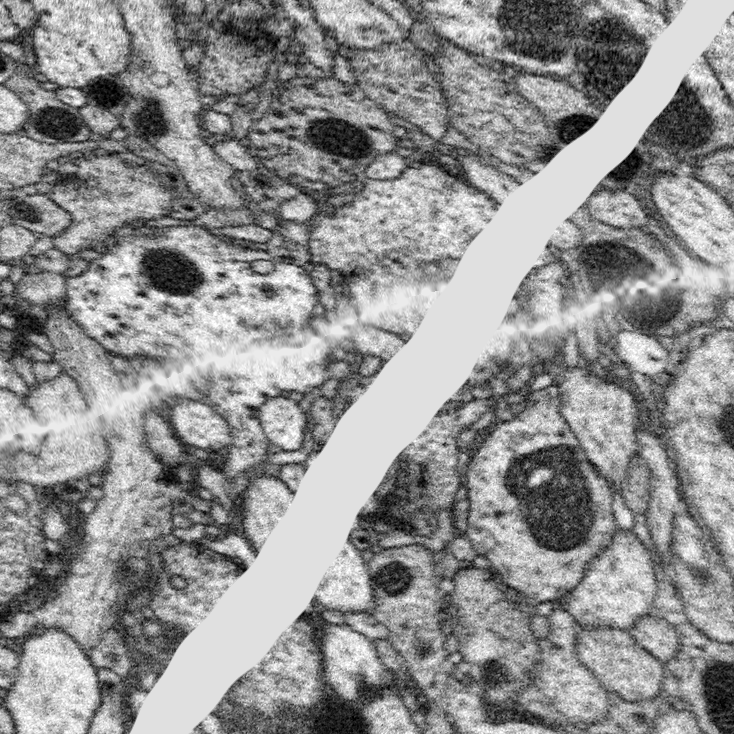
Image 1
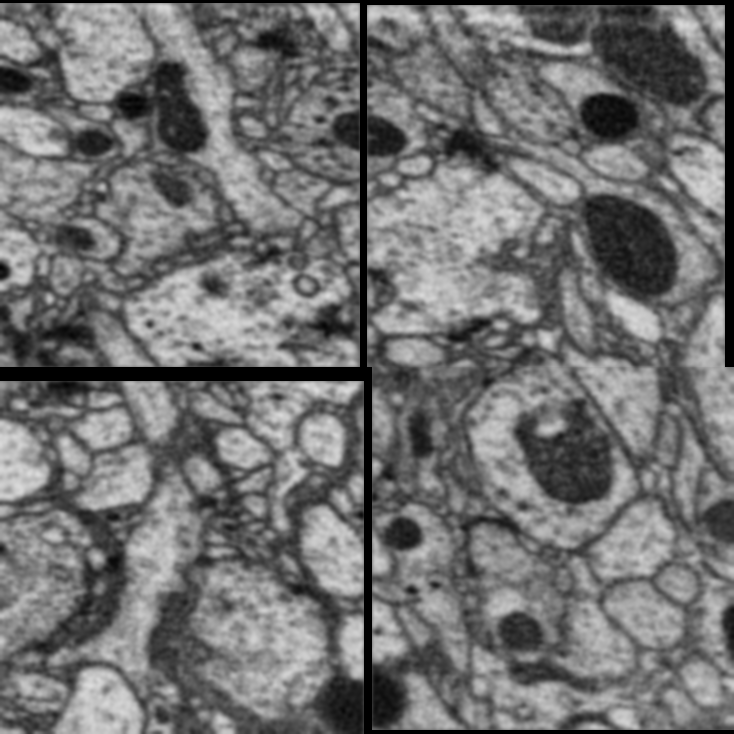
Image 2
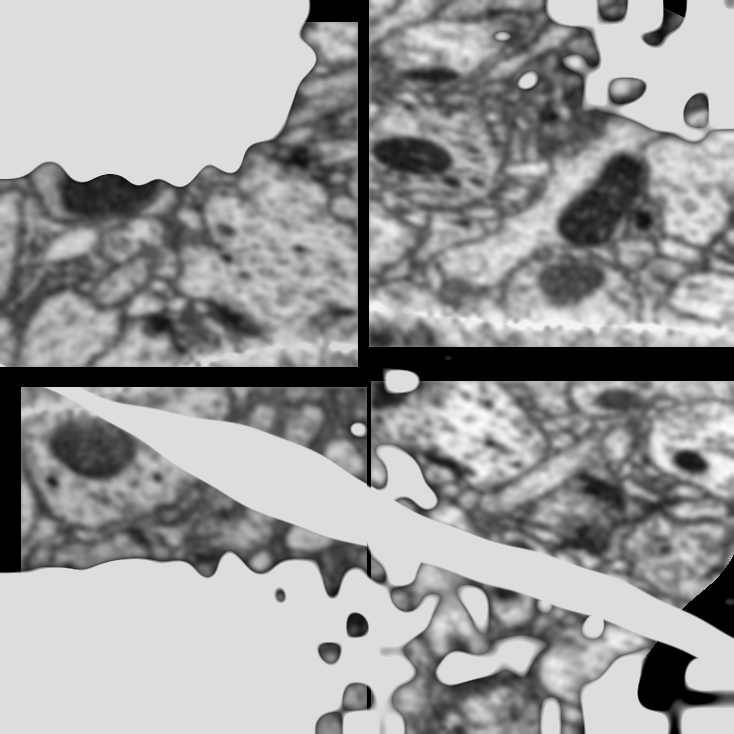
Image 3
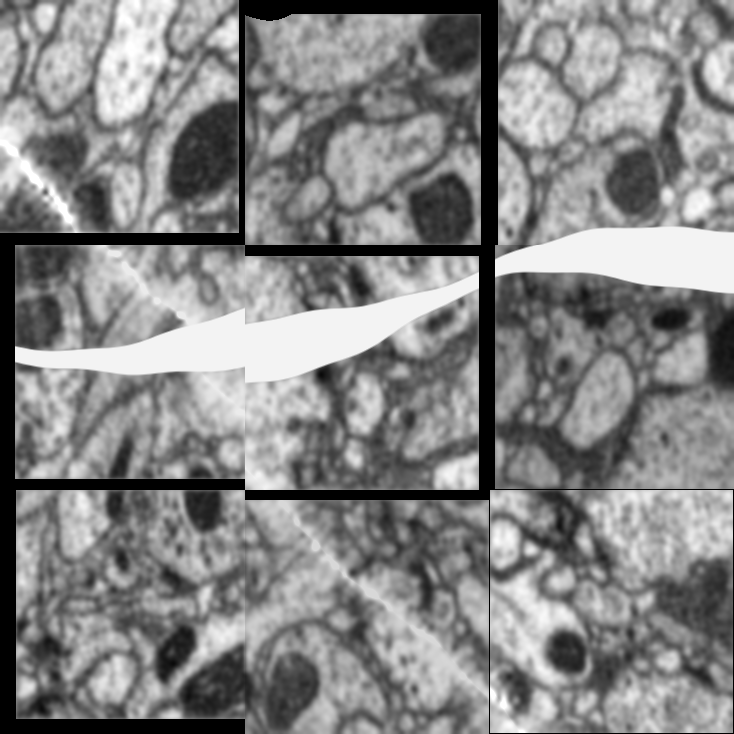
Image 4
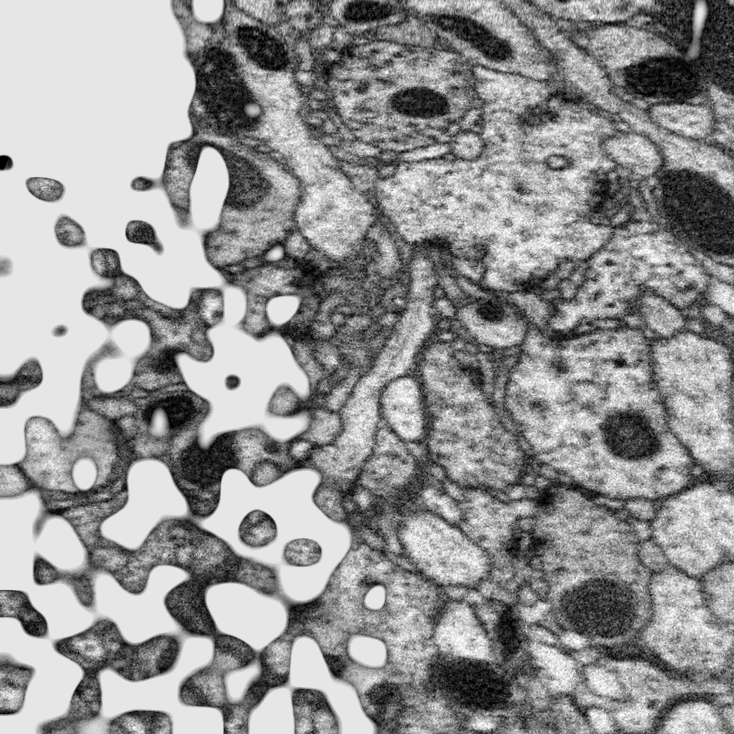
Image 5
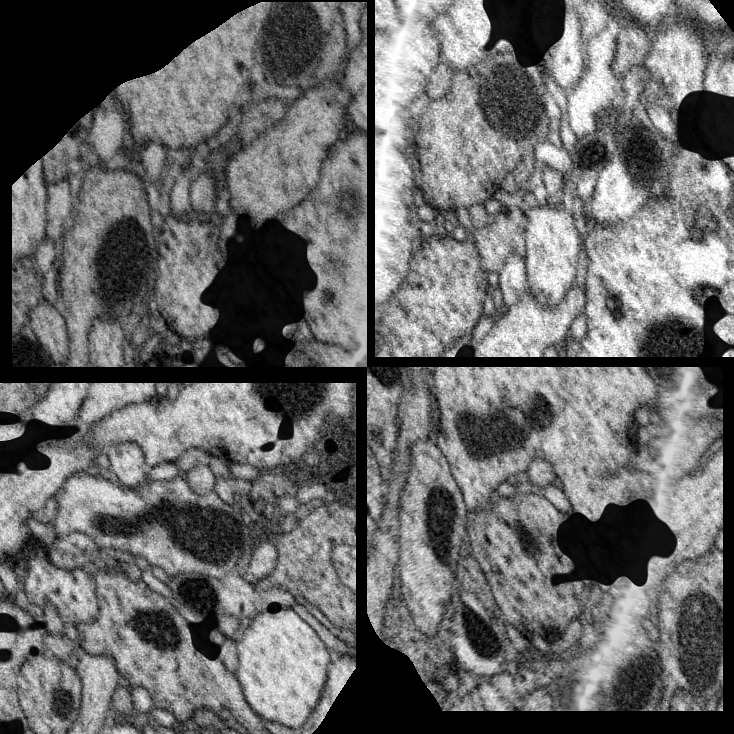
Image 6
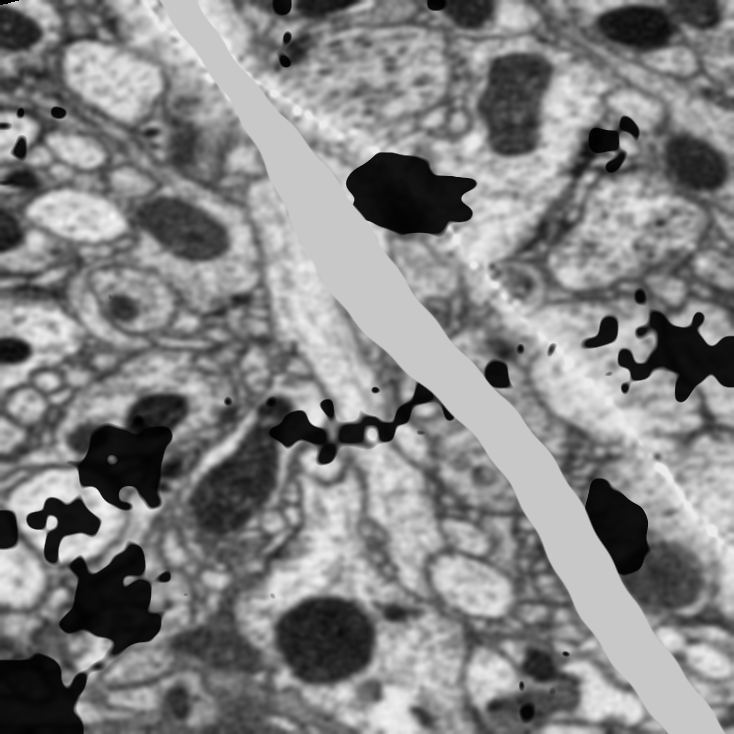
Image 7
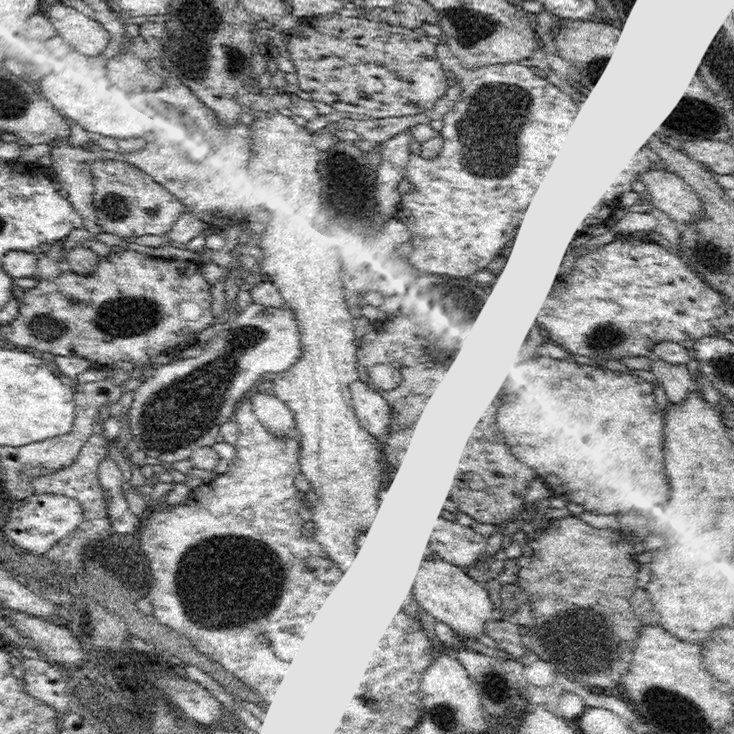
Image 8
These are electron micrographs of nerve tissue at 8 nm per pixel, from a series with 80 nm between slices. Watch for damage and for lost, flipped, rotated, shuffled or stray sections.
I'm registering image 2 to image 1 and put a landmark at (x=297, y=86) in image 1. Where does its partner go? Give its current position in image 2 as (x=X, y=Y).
(x=324, y=83)

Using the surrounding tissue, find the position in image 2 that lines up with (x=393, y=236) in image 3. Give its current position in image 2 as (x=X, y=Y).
(x=354, y=222)

